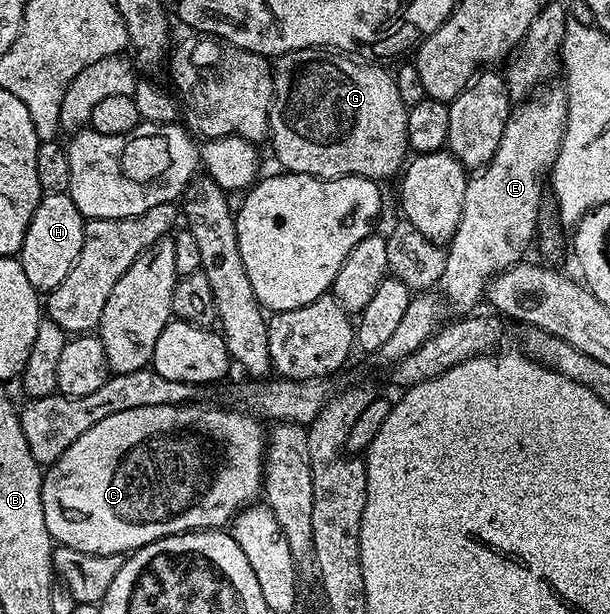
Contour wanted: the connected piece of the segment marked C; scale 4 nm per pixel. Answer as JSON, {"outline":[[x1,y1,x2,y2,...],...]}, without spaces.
{"outline":[[192,403,192,404,184,404,184,405,163,405,163,406,147,406,147,407,136,407,136,408,135,408,135,409,134,409,134,410,127,410,127,411,121,411,121,412,119,412,119,414,115,414,115,415,109,415,109,416,107,416,107,417,106,417,106,418,105,418,105,419,102,419,102,420,100,420,100,421,99,421,99,423,96,423,96,424,95,424,95,425,94,425,94,426,93,426,93,427,91,427,91,429,90,429,90,430,89,430,89,431,85,431,85,432,84,432,84,433,83,433,83,435,81,435,81,436,80,436,80,437,78,437,78,438,77,438,77,439,75,439,75,441,74,441,74,442,73,442,73,443,71,443,71,445,70,445,70,446,69,446,69,447,67,447,67,449,66,449,66,450,65,450,65,451,63,451,63,453,62,453,62,455,61,455,61,457,60,457,60,458,58,458,58,460,57,460,57,461,55,461,55,462,54,462,54,463,52,463,52,464,50,464,50,465,49,465,49,466,48,466,48,468,46,468,46,469,45,469,45,470,44,470,44,473,43,473,43,476,42,476,42,478,41,478,41,494,42,494,42,495,43,495,43,519,47,519,47,531,48,531,48,532,49,532,49,534,51,534,51,536,53,536,53,539,54,539,54,542,56,542,56,544,57,544,57,545,66,545,66,546,67,546,67,547,75,547,75,551,83,551,83,552,84,552,84,553,90,553,90,554,91,554,91,555,128,555,128,554,130,554,130,553,132,553,132,552,133,552,133,550,135,550,135,549,138,549,138,548,139,548,139,547,143,547,143,546,144,546,144,545,146,545,146,544,147,544,147,543,155,543,155,542,156,542,156,541,158,541,158,540,159,540,159,539,163,539,163,538,164,538,164,537,174,537,174,536,175,536,175,535,179,535,179,534,180,534,180,533,193,533,193,532,195,532,195,531,196,531,196,529,219,529,219,530,224,530,224,529,225,529,225,528,226,528,226,526,228,526,228,525,229,525,229,524,230,524,230,522,232,522,232,520,233,520,233,518,234,518,234,516,235,516,235,515,236,515,236,514,238,514,238,513,240,513,240,512,241,512,241,510,242,510,242,509,244,509,244,508,246,508,246,507,248,507,248,506,250,506,250,505,252,505,252,504,254,504,254,502,256,502,256,501,257,501,257,500,258,500,258,498,260,498,260,497,261,497,261,496,262,496,262,493,263,493,263,466,264,466,264,463,265,463,265,451,266,451,266,448,267,448,267,433,266,433,266,430,265,430,265,429,264,429,264,428,263,428,263,429,262,429,262,430,261,430,261,426,263,426,263,425,262,425,262,422,261,422,261,421,260,421,260,420,258,420,258,418,257,418,257,417,256,417,256,416,253,416,253,415,250,415,250,414,249,414,249,413,248,413,248,412,245,412,245,411,242,411,242,410,241,410,241,409,240,409,240,408,237,408,237,407,231,407,231,408,235,408,235,409,212,409,212,407,211,407,211,406,209,406,209,405,211,405,211,404,209,404,209,403]]}

